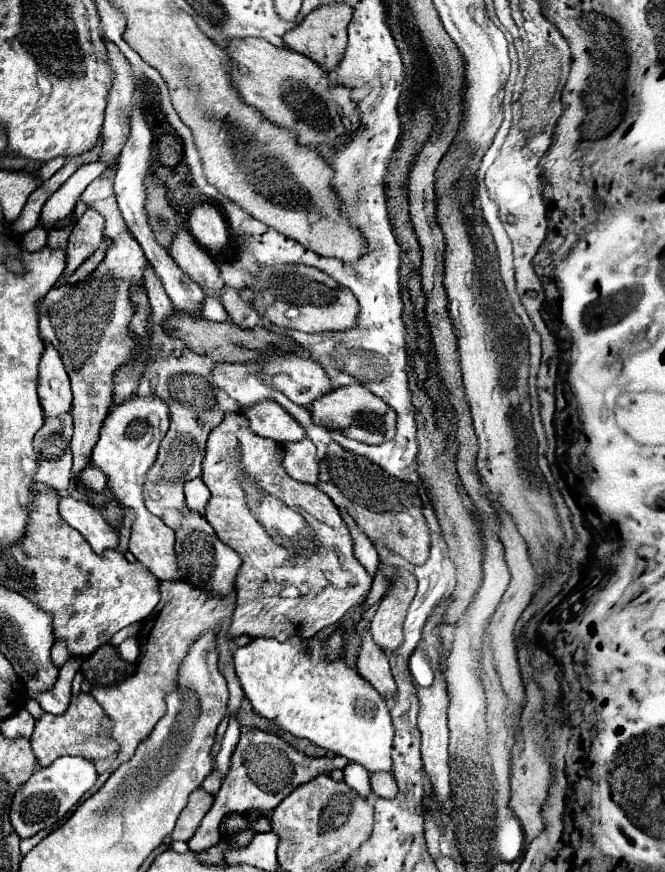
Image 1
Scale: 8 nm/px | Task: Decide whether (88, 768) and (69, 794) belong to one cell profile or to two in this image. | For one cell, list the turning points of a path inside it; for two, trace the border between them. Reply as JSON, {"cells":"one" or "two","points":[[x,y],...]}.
{"cells":"one","points":[[83,783]]}

